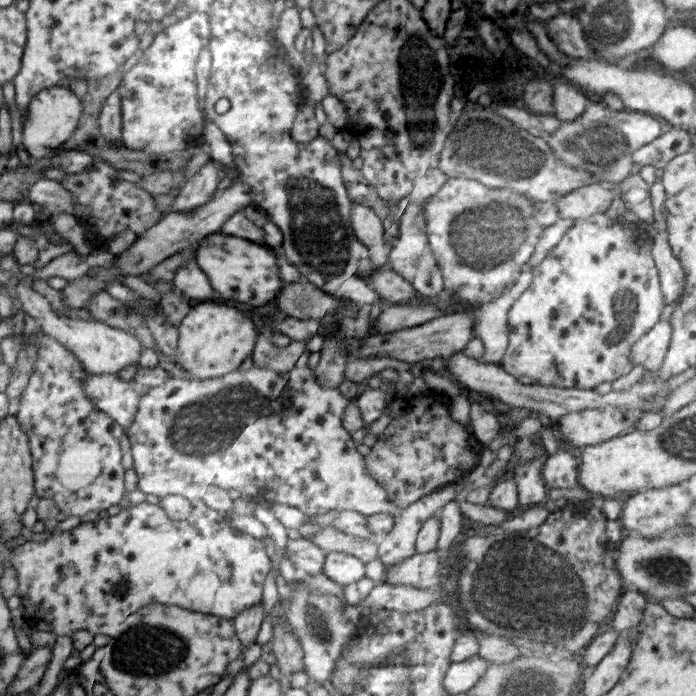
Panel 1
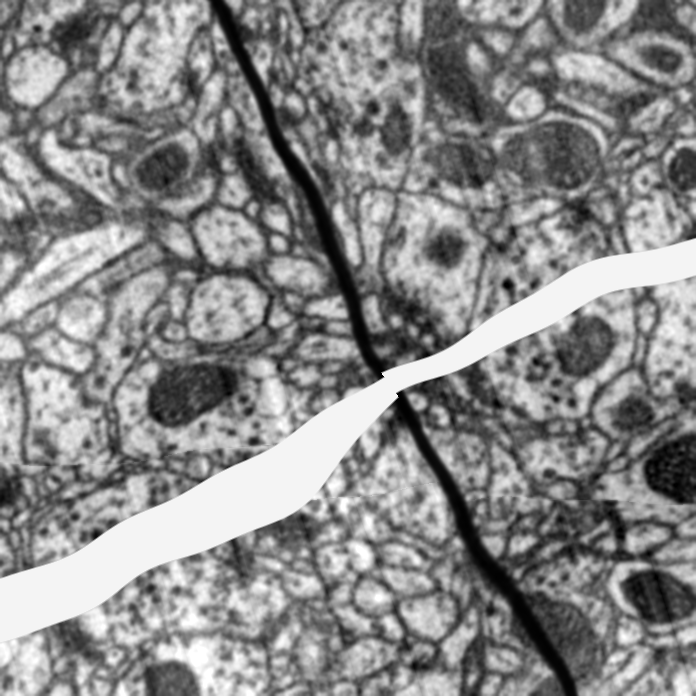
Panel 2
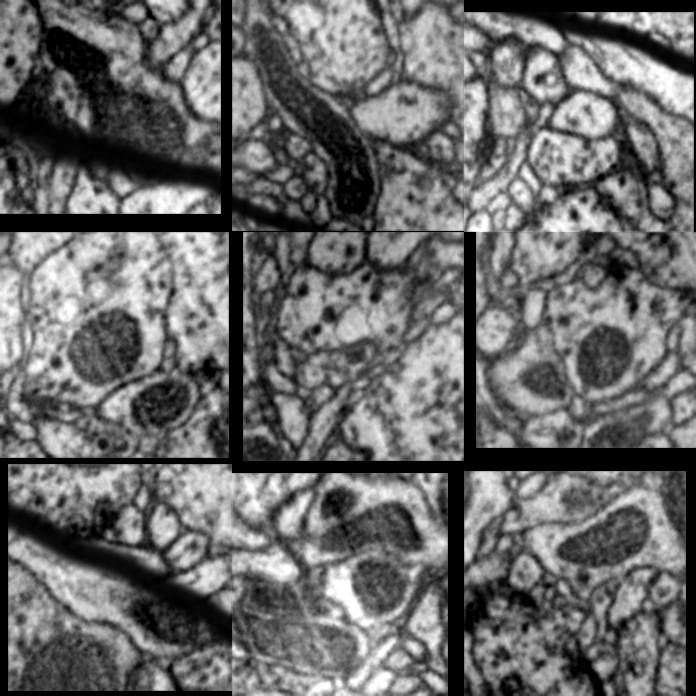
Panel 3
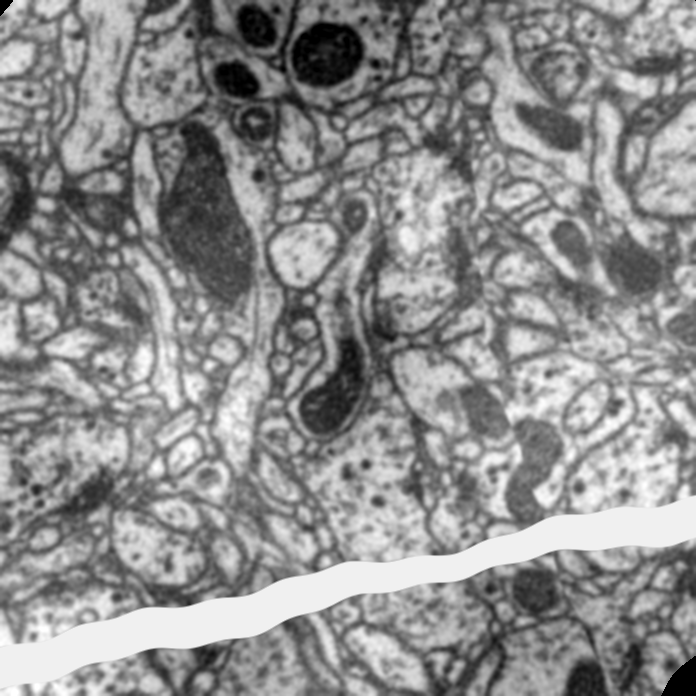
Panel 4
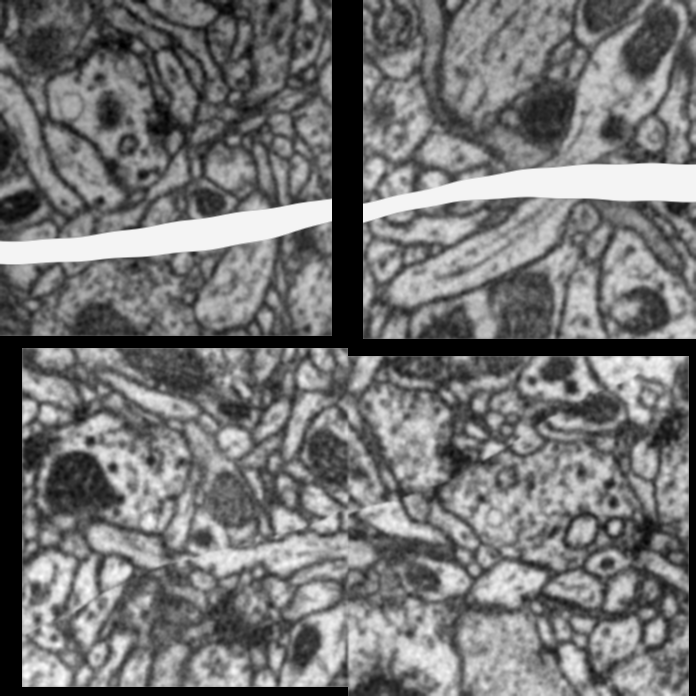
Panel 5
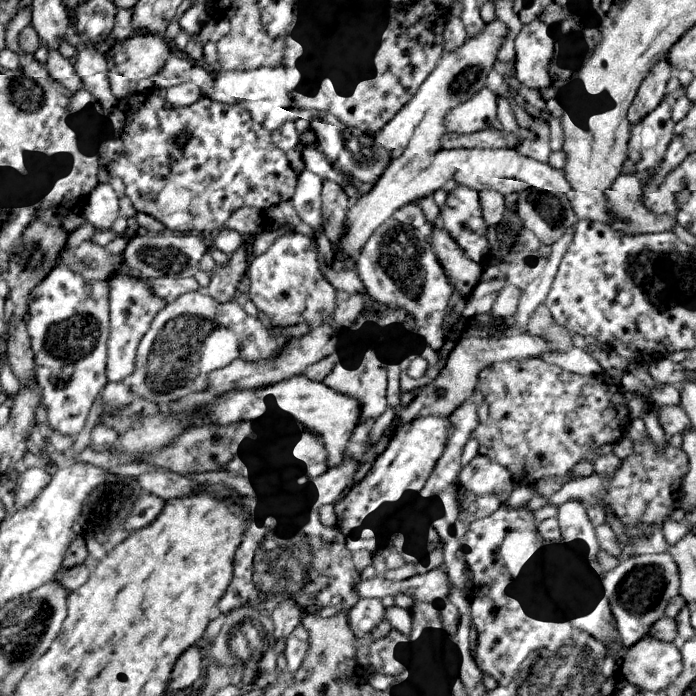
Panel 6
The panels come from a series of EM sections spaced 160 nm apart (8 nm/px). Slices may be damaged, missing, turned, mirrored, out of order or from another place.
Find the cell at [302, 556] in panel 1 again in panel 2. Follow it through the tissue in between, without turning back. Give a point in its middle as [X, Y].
[304, 588]

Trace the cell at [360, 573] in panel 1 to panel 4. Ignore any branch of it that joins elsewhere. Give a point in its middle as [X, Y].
[188, 450]

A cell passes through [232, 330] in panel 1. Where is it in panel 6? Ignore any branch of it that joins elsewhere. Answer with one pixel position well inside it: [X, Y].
[398, 474]

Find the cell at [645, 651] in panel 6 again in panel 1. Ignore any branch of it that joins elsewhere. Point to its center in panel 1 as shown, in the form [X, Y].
[52, 118]

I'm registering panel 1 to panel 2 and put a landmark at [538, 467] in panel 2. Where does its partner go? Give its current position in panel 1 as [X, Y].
[563, 431]

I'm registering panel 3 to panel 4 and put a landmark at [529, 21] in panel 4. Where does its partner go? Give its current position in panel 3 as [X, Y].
[525, 476]

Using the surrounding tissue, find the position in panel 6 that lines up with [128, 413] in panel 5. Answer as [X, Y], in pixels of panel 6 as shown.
[599, 340]

